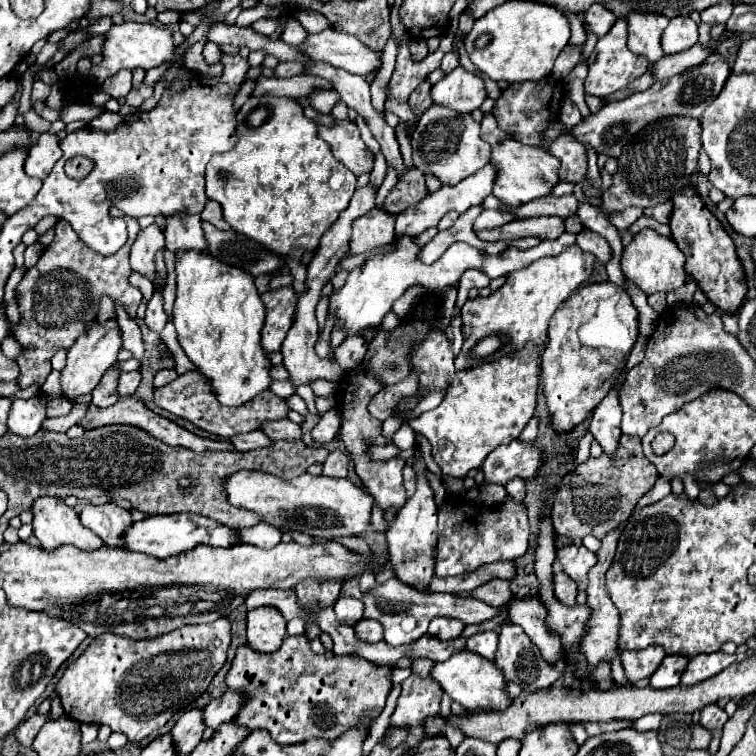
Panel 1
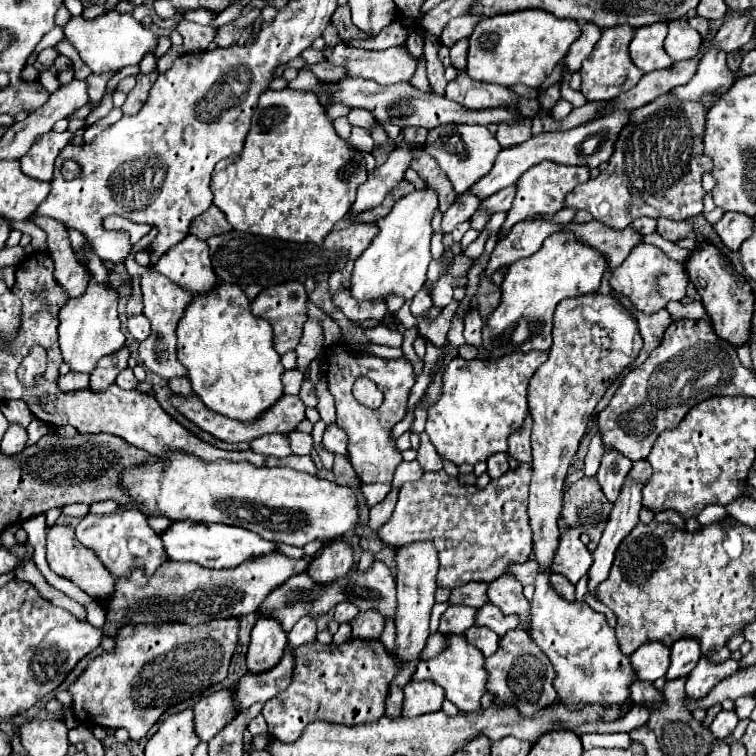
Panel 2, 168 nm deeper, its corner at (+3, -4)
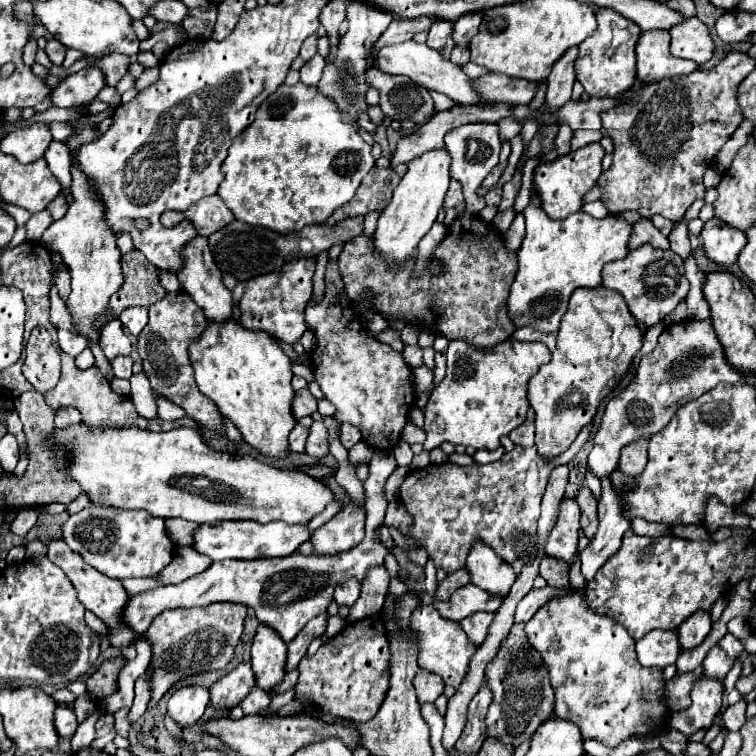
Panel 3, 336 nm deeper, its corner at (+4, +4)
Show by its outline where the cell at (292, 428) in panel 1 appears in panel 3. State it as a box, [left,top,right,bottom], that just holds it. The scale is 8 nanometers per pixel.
[305,422,329,460]

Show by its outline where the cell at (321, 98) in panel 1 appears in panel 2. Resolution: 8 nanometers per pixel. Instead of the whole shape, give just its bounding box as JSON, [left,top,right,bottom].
[348,110,372,128]

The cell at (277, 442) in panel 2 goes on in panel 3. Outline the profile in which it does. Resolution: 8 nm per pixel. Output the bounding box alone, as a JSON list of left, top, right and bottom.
[289,424,309,452]

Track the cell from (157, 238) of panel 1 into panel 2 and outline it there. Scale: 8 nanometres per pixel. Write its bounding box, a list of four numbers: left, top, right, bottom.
[138,268,192,380]

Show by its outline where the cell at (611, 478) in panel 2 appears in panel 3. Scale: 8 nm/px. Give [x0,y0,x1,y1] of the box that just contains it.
[579,476,629,580]

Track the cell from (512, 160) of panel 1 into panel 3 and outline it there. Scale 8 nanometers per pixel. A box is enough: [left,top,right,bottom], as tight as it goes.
[535,142,605,220]

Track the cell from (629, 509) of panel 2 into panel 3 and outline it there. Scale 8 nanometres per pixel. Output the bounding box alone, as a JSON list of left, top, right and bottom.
[619,438,649,476]

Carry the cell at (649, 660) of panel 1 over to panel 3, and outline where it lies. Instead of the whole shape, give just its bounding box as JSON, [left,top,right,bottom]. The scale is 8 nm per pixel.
[637,630,681,668]

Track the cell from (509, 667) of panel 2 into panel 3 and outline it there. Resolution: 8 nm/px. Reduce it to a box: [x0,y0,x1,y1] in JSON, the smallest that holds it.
[485,624,555,746]

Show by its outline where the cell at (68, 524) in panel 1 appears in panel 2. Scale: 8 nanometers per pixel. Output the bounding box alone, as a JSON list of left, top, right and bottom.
[46,524,114,600]

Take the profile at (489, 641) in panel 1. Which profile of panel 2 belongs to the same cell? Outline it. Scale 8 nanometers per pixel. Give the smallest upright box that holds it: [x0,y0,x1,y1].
[464,626,498,658]

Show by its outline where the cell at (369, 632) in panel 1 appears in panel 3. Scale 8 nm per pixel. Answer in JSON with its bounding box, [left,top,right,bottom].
[351,564,389,622]

